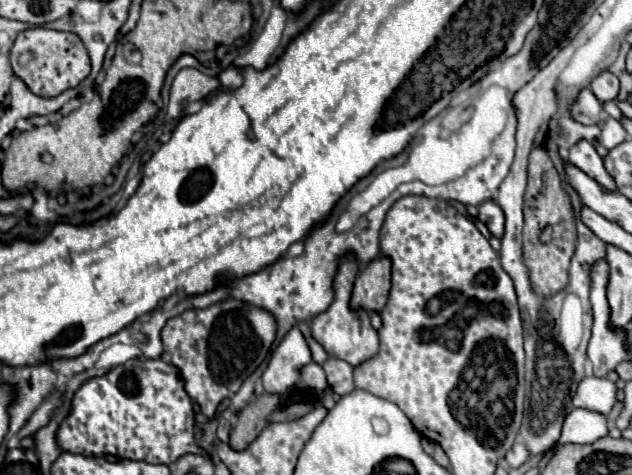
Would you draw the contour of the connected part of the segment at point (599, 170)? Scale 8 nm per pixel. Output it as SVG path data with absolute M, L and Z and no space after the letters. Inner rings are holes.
M582 140L576 146L572 146L568 154L568 162L580 168L584 174L588 174L592 180L596 180L606 192L616 192L616 182L612 180L612 176L608 176L602 158L598 156L598 152L590 142Z

